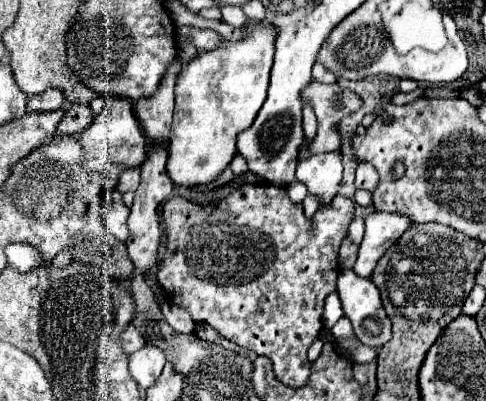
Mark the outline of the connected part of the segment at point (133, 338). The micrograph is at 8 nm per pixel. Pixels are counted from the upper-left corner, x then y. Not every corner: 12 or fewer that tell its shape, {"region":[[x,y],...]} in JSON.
{"region":[[128,326],[120,336],[126,354],[134,354],[146,344],[136,328]]}

